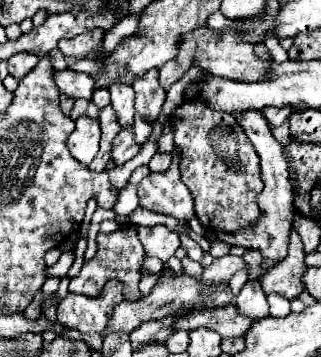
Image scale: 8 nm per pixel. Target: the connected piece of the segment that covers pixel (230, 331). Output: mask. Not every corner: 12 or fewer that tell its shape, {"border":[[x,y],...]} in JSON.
{"border":[[237,306],[179,316],[175,330],[203,326],[223,338],[245,338],[251,318]]}

